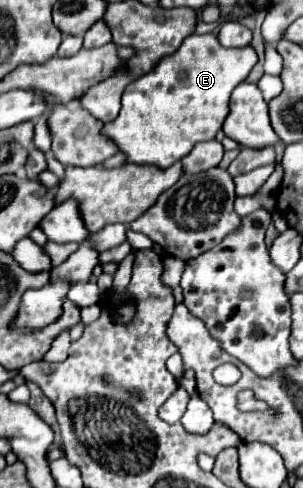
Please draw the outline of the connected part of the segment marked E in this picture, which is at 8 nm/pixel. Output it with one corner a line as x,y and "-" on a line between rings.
193,34
175,54
163,58
151,74
127,86
123,108
113,122
103,126
103,134
125,154
127,164
167,170
183,160
197,142
215,138
227,116
233,88
247,78
257,60
259,56
251,46
225,48
215,34

